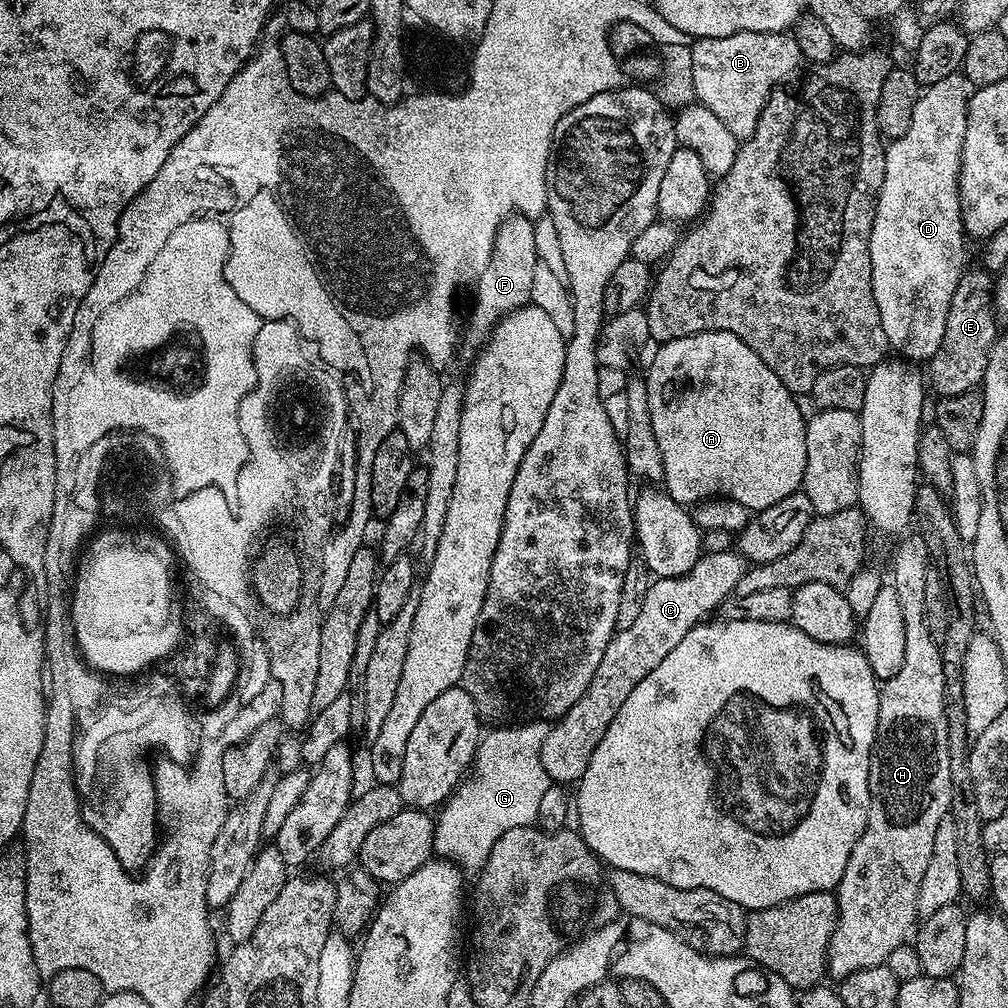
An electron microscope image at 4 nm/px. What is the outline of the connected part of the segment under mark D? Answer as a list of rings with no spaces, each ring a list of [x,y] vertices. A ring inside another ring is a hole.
[[[960,72],[950,74],[950,78],[942,78],[942,82],[934,82],[934,86],[923,89],[914,106],[914,118],[910,118],[910,130],[906,130],[902,138],[891,141],[884,150],[884,177],[880,196],[876,200],[874,226],[870,230],[872,289],[874,302],[878,302],[878,314],[882,314],[882,330],[886,330],[889,349],[909,362],[921,362],[920,360],[928,362],[934,354],[938,354],[938,346],[942,346],[942,334],[946,334],[946,314],[950,314],[950,298],[954,298],[954,290],[958,290],[960,275],[966,271],[966,263],[964,264],[966,233],[960,209],[960,163],[962,162],[962,142],[966,138],[969,95],[970,85]]]

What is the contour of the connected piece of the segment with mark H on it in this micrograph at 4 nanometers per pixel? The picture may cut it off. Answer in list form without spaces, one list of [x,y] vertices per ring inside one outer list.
[[[918,534],[908,536],[896,548],[896,558],[892,562],[891,587],[898,590],[898,602],[902,606],[902,622],[906,626],[906,655],[902,661],[902,670],[894,674],[894,678],[883,681],[880,690],[880,709],[878,710],[878,730],[876,731],[876,741],[872,747],[872,761],[870,762],[870,806],[868,807],[868,817],[864,832],[858,838],[854,850],[850,854],[850,862],[846,862],[846,870],[842,874],[840,883],[836,885],[834,891],[838,902],[838,922],[834,926],[834,934],[830,938],[828,947],[828,966],[826,969],[829,977],[843,978],[854,974],[858,970],[873,968],[879,964],[887,965],[891,952],[903,944],[909,943],[913,939],[918,927],[918,915],[916,911],[920,908],[920,898],[922,898],[922,878],[926,874],[926,866],[930,866],[930,854],[934,850],[934,834],[938,830],[938,822],[942,822],[949,815],[952,806],[952,771],[950,770],[950,750],[948,749],[948,719],[944,713],[946,707],[946,693],[944,691],[944,667],[942,666],[941,645],[930,638],[930,630],[926,630],[926,570],[930,566],[928,558],[928,547],[926,542]]]

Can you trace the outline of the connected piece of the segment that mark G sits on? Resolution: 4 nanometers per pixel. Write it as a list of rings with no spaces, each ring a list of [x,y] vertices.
[[[535,719],[521,728],[496,726],[493,732],[485,731],[481,735],[470,771],[444,801],[440,816],[435,817],[437,857],[447,858],[465,873],[478,874],[484,869],[494,842],[498,842],[506,830],[536,824],[538,806],[550,786],[542,766],[542,742],[546,742],[550,724],[547,719]]]

